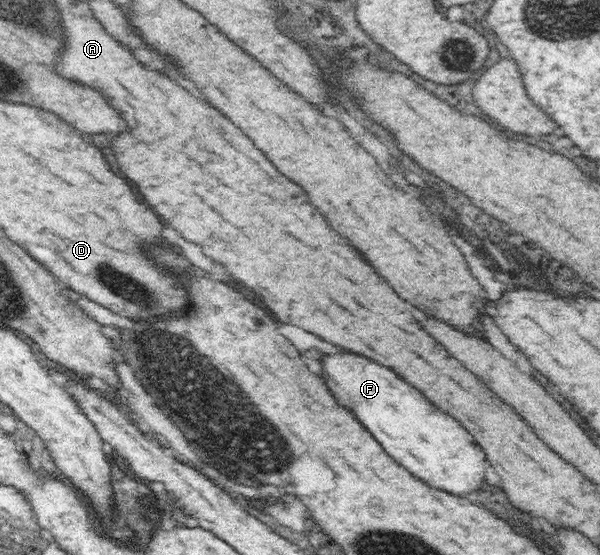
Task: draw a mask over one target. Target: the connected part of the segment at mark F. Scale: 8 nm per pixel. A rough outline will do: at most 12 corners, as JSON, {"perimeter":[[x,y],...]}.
{"perimeter":[[324,354],[320,376],[390,458],[454,494],[484,452],[392,368]]}

